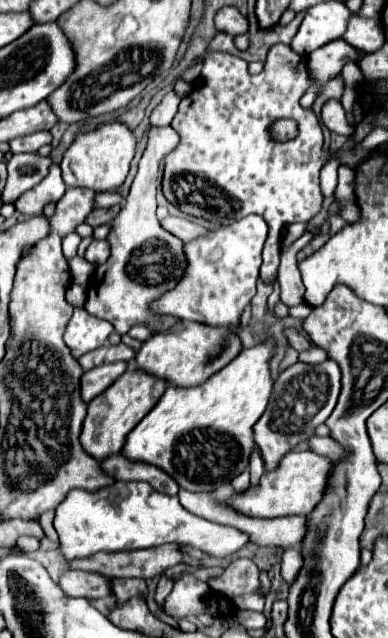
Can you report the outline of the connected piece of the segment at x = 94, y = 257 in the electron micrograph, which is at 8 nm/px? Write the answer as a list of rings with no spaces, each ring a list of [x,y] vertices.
[[[94,240],[94,242],[88,246],[88,250],[86,250],[86,254],[84,254],[84,260],[88,260],[88,262],[94,264],[94,266],[100,266],[100,264],[104,264],[104,260],[108,260],[108,256],[110,256],[110,246],[108,246],[108,242],[106,242],[106,240]]]

